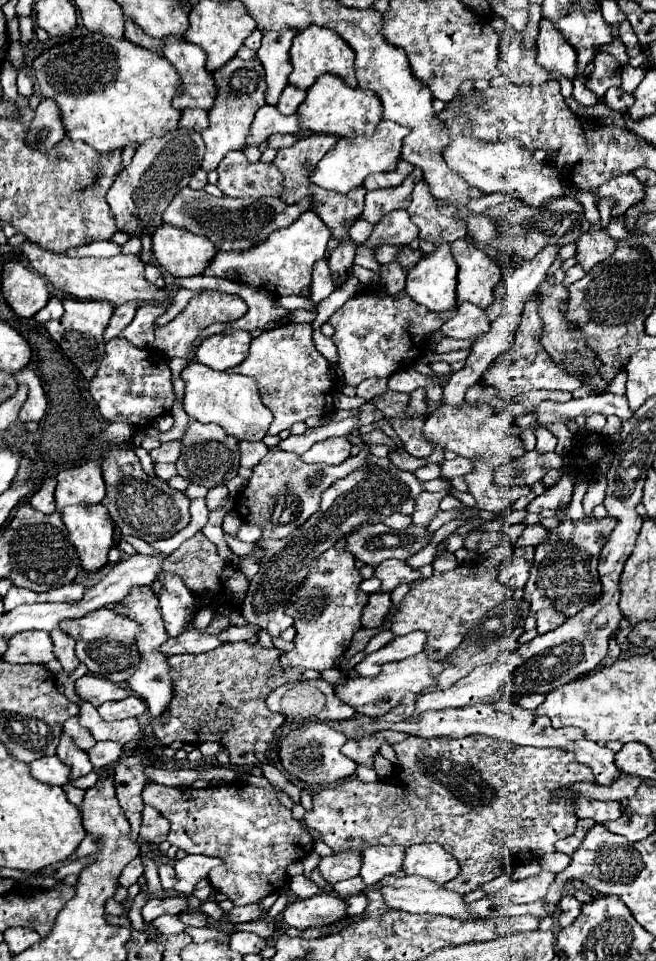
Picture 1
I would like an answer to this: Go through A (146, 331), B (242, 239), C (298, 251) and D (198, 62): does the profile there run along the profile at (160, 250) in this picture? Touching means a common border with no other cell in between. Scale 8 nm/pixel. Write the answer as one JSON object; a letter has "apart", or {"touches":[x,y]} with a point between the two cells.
{"A":"apart","B":{"touches":[194,233]},"C":{"touches":[209,263]},"D":"apart"}

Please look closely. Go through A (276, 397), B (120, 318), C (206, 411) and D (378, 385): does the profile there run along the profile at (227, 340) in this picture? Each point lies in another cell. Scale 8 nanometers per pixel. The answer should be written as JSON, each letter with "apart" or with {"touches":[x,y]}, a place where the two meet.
{"A":{"touches":[244,358]},"B":"apart","C":{"touches":[210,367]},"D":"apart"}

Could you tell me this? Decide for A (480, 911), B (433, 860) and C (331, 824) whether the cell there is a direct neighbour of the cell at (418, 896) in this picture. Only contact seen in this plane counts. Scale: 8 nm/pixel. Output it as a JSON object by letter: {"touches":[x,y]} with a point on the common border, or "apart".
{"A":{"touches":[470,911]},"B":{"touches":[425,878]},"C":{"touches":[451,890]}}

